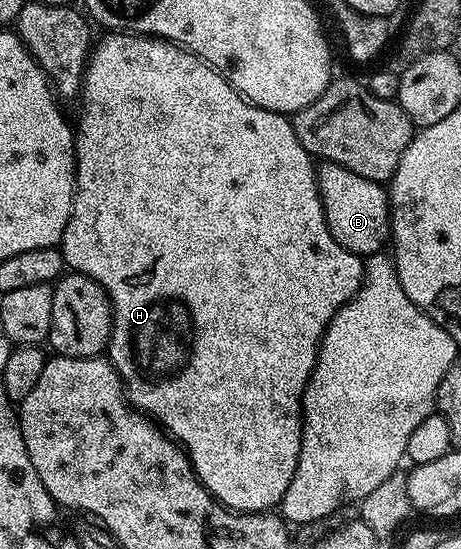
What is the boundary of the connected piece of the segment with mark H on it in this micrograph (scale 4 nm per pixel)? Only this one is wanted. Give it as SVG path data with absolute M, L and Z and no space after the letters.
M110 31L105 34L102 42L93 46L90 60L86 62L86 74L82 77L82 114L76 121L74 135L74 206L68 219L68 227L64 227L61 251L62 260L73 272L82 273L85 277L91 277L102 290L110 296L110 310L114 312L114 326L110 332L110 344L108 346L108 360L118 372L118 378L122 380L124 396L140 413L145 413L151 421L157 423L165 431L167 436L173 437L183 449L186 450L186 458L190 460L190 466L198 477L198 482L206 489L206 492L219 501L225 509L231 509L234 513L265 513L281 506L284 499L284 491L288 491L288 483L292 483L292 475L296 471L296 463L300 459L300 443L302 442L302 396L306 390L306 384L310 382L310 376L314 370L314 364L318 358L318 344L322 342L324 331L328 323L356 295L356 291L362 286L363 258L357 253L348 251L336 243L336 239L330 234L330 228L324 215L322 196L318 190L318 175L316 172L315 158L311 157L296 139L293 120L287 114L268 111L256 107L245 97L241 97L229 83L222 78L218 70L213 69L207 61L201 61L194 53L189 53L173 41L164 41L161 37L144 37L141 33L120 33Z

